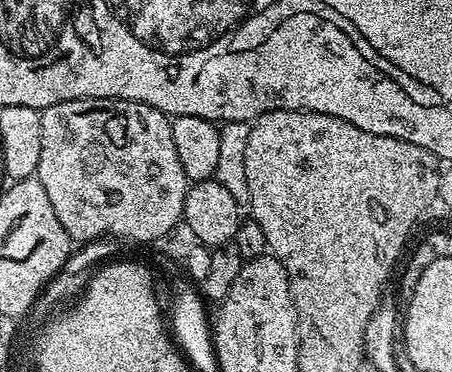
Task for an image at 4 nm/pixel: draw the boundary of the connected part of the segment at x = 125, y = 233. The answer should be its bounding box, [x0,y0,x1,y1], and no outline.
[35,99,190,245]

